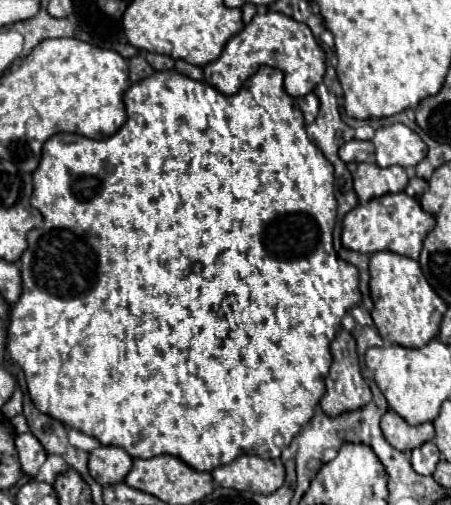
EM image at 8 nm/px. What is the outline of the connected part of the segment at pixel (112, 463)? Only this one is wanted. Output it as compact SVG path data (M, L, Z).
M98 447L90 453L88 469L100 485L122 483L132 467L132 457L120 447Z

